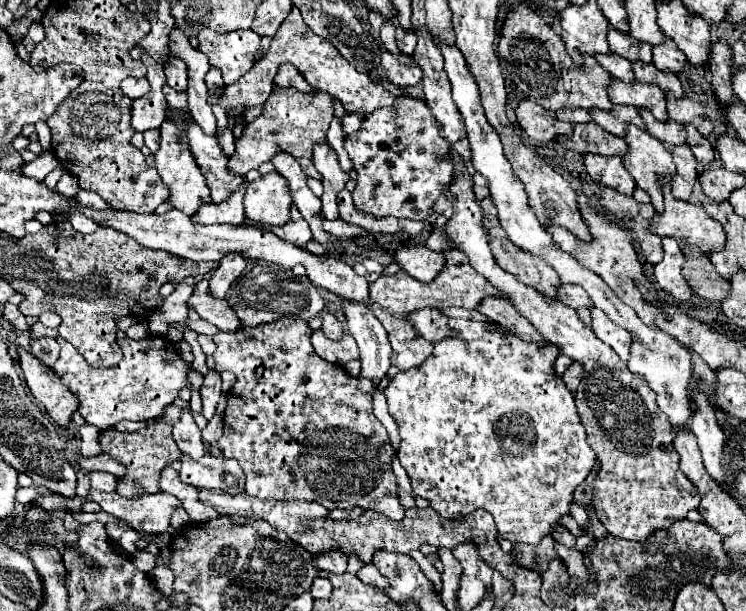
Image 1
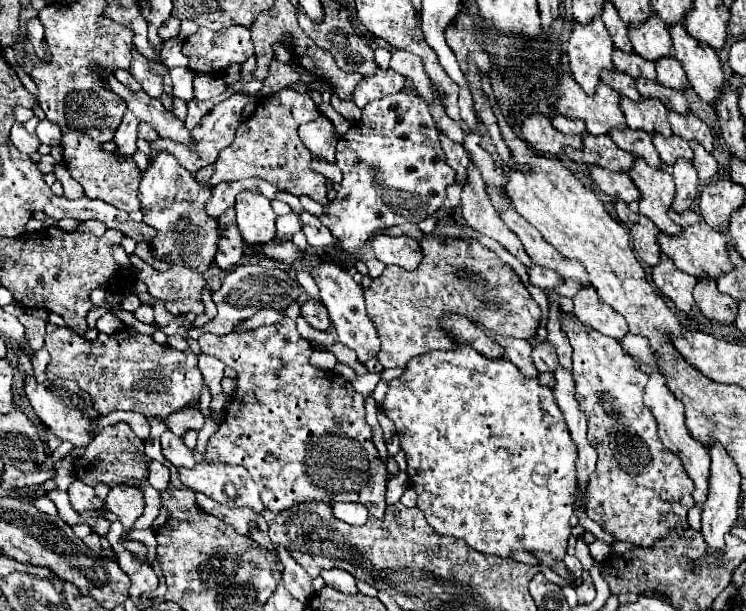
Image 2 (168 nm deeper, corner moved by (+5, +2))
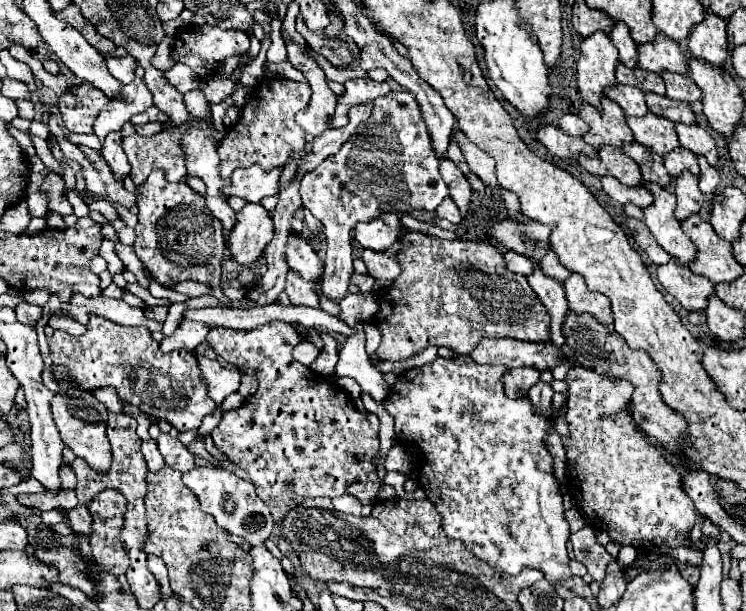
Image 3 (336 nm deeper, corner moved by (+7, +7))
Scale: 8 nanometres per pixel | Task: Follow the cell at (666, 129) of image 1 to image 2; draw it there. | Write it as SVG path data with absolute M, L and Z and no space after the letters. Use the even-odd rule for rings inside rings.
M654 134L654 146L656 146L662 162L668 166L674 166L674 162L678 158L684 158L688 162L694 160L692 148L688 146L688 142L682 142L682 138L672 136L670 140L664 140L664 138L658 138L658 134Z

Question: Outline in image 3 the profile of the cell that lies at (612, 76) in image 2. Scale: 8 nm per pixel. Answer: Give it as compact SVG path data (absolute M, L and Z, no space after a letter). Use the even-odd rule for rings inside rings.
M616 83L614 87L608 87L604 91L604 95L612 101L616 101L626 115L632 115L632 117L642 117L648 113L648 107L644 103L644 93L636 87L630 87L630 85L620 85Z

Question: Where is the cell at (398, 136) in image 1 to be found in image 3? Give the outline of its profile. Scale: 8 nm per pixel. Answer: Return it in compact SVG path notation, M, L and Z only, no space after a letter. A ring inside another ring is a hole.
M392 91L374 101L370 119L332 157L326 157L300 181L302 205L324 225L328 243L322 295L340 301L354 273L352 229L360 221L374 221L390 211L434 211L448 195L448 187L438 169L440 161L432 149L432 139L416 97L408 91Z

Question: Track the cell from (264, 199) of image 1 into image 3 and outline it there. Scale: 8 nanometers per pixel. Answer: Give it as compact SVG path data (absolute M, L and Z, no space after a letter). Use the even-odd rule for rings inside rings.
M246 203L236 213L236 227L230 233L228 249L240 265L254 263L274 235L270 211L260 203Z

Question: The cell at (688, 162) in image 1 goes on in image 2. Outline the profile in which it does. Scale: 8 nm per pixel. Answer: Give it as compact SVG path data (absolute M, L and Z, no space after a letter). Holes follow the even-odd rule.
M676 162L672 166L672 176L676 182L676 198L672 202L674 212L684 212L694 208L694 200L700 190L700 178L692 166L692 162Z

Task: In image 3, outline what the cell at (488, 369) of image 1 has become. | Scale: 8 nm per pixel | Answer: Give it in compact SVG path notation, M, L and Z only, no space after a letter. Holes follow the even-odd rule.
M438 355L432 363L426 363L424 367L412 367L406 373L400 373L396 383L390 387L390 393L384 401L384 407L396 421L396 439L412 453L412 469L418 473L418 479L416 479L418 487L424 489L426 499L440 513L442 529L446 531L446 535L462 541L476 557L480 557L482 561L486 561L492 567L500 567L504 573L518 575L522 567L534 567L534 569L540 569L550 583L556 583L560 579L570 577L572 573L568 569L570 557L568 557L568 549L566 549L566 543L570 537L570 527L568 527L568 521L564 517L560 481L554 475L554 457L548 451L548 445L544 443L544 437L548 435L552 419L550 419L550 415L540 415L526 395L524 397L508 397L504 393L504 383L502 383L504 373L508 373L508 369L498 367L498 365L474 363L468 355L458 355L452 359L444 359Z

